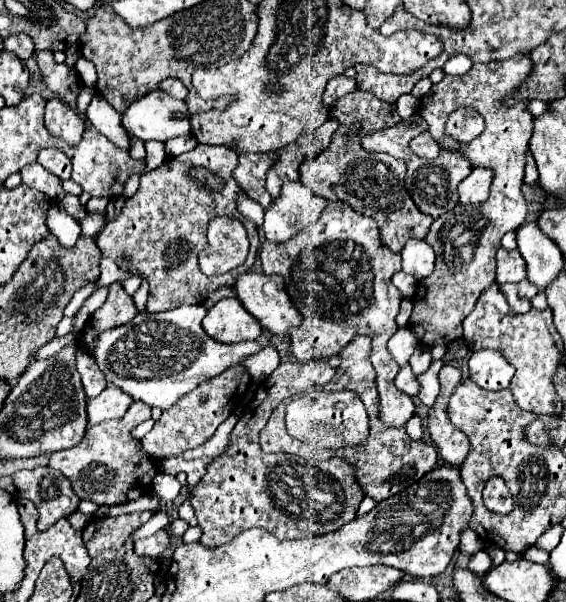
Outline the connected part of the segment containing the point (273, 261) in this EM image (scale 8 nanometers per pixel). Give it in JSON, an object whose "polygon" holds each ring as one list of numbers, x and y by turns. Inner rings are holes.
{"polygon":[[328,202,324,208,324,214,306,230,296,234,296,238,290,238,290,242,268,242,264,240,260,246,260,262,264,268,264,274,280,274,286,282,286,292,290,294,290,300,302,314,302,324,292,332,292,352,294,356,304,360,328,360,330,356,338,354,340,348,344,348,354,334,368,334,372,338,372,352,370,362,376,370,376,388,380,394,380,420,390,428,404,426,410,416,416,410,416,404,410,396,402,394,394,386,394,376,398,374,398,364,392,360,386,342,390,336,396,334,396,314,402,302,402,294,398,288,392,286,390,278,394,272,400,270,400,254,392,254,388,246,380,242,378,226,372,218,366,218,358,212,354,212,346,202]]}

